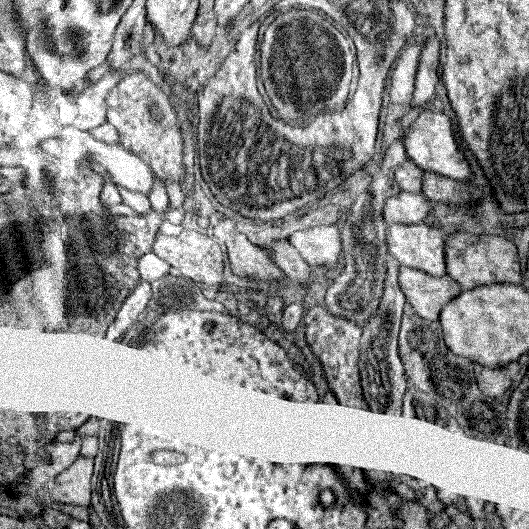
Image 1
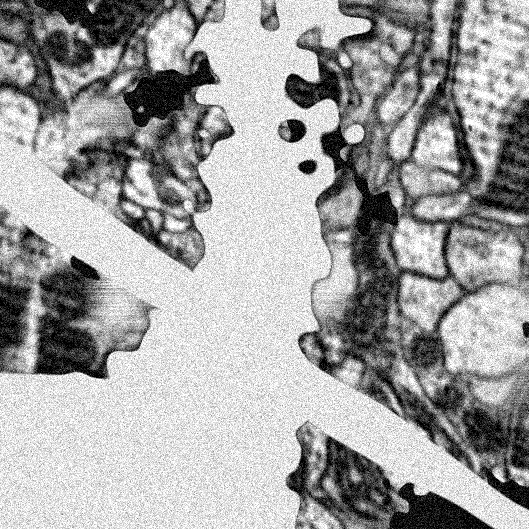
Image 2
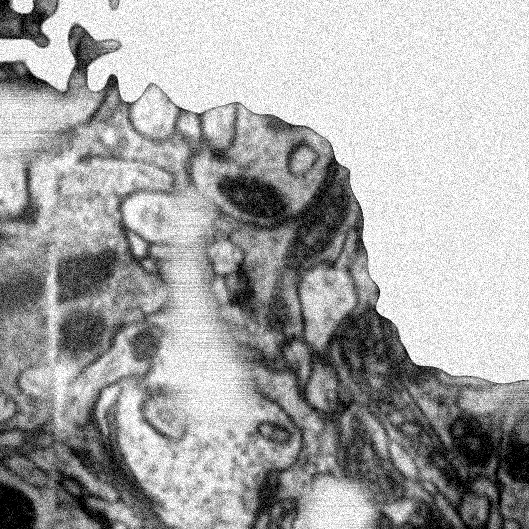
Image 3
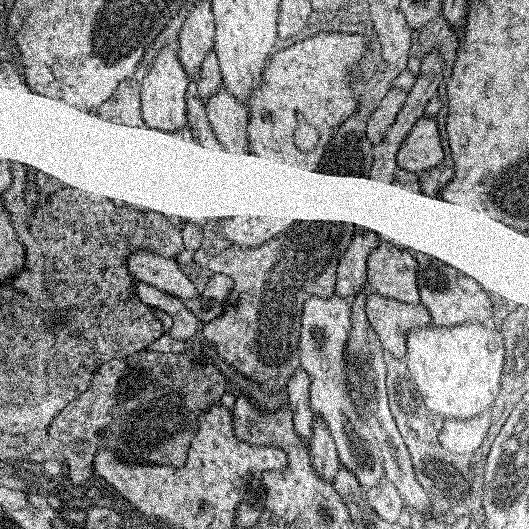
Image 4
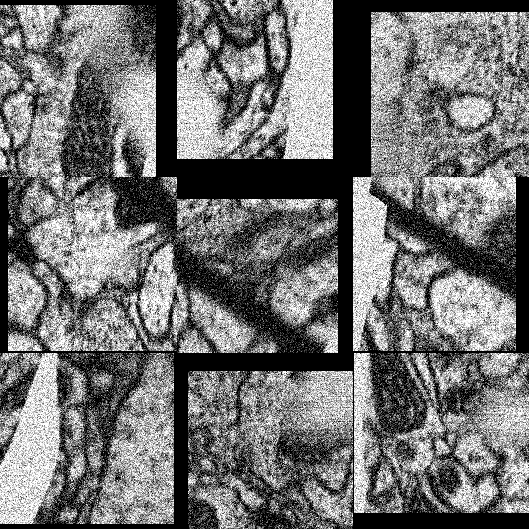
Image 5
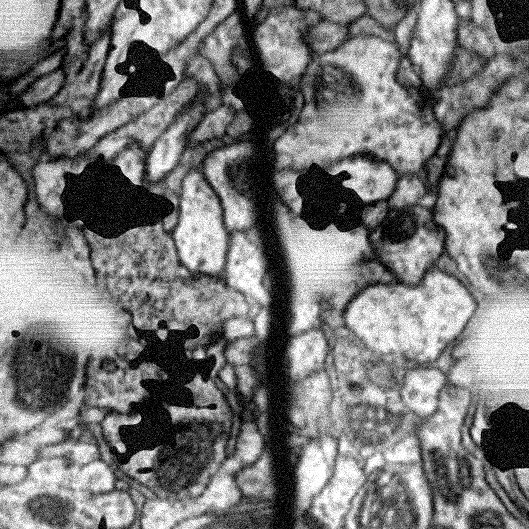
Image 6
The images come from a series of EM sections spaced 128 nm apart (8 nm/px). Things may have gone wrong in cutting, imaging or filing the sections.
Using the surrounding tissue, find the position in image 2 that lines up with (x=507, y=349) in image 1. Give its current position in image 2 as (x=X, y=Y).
(x=511, y=363)

